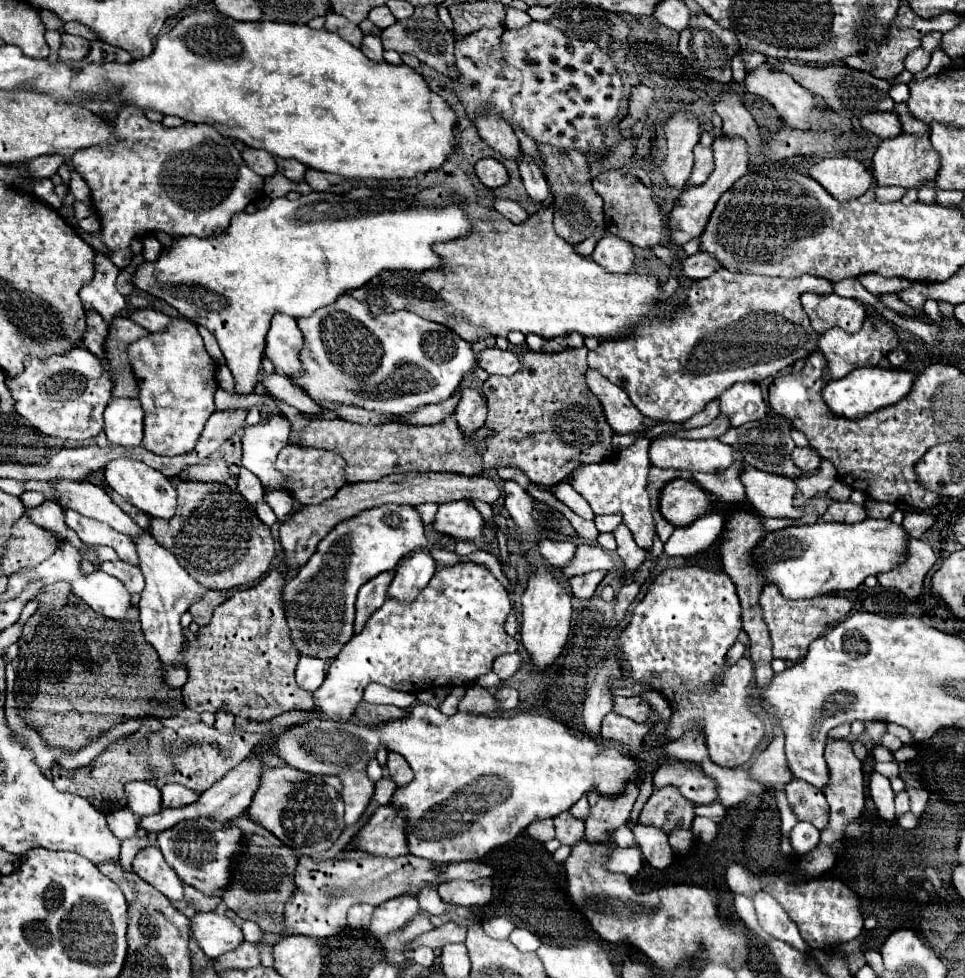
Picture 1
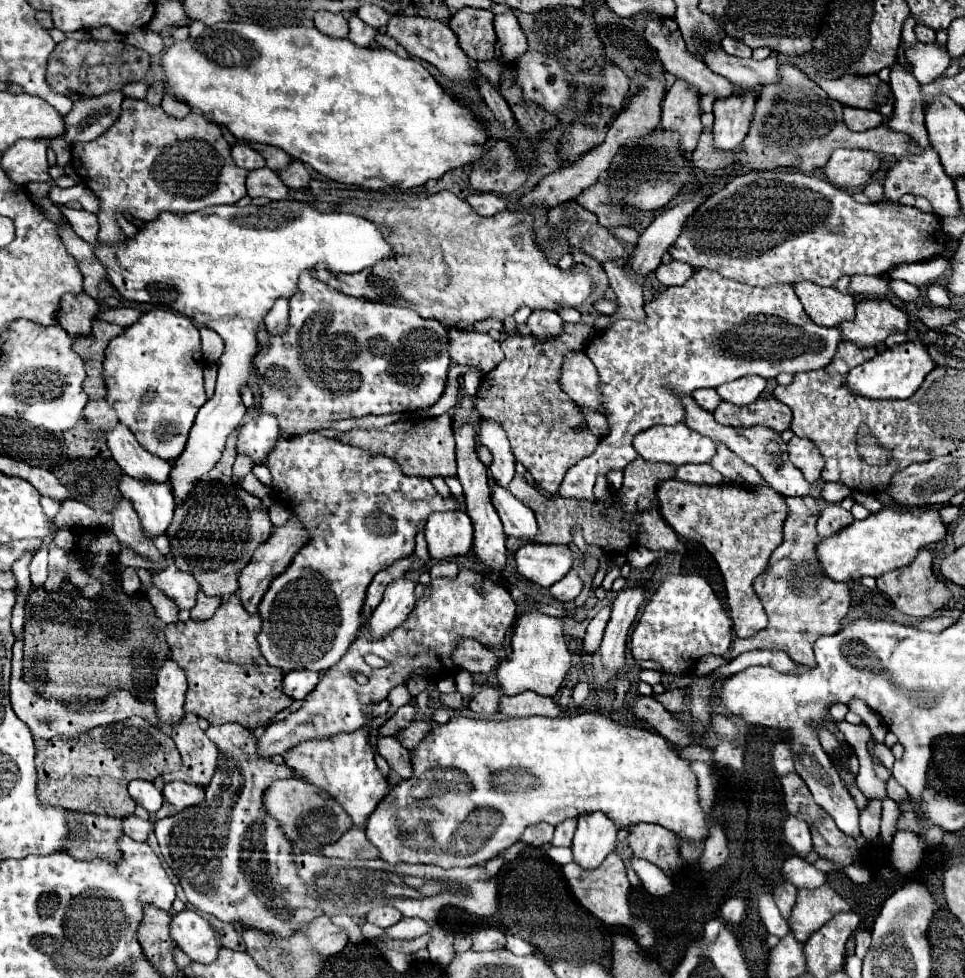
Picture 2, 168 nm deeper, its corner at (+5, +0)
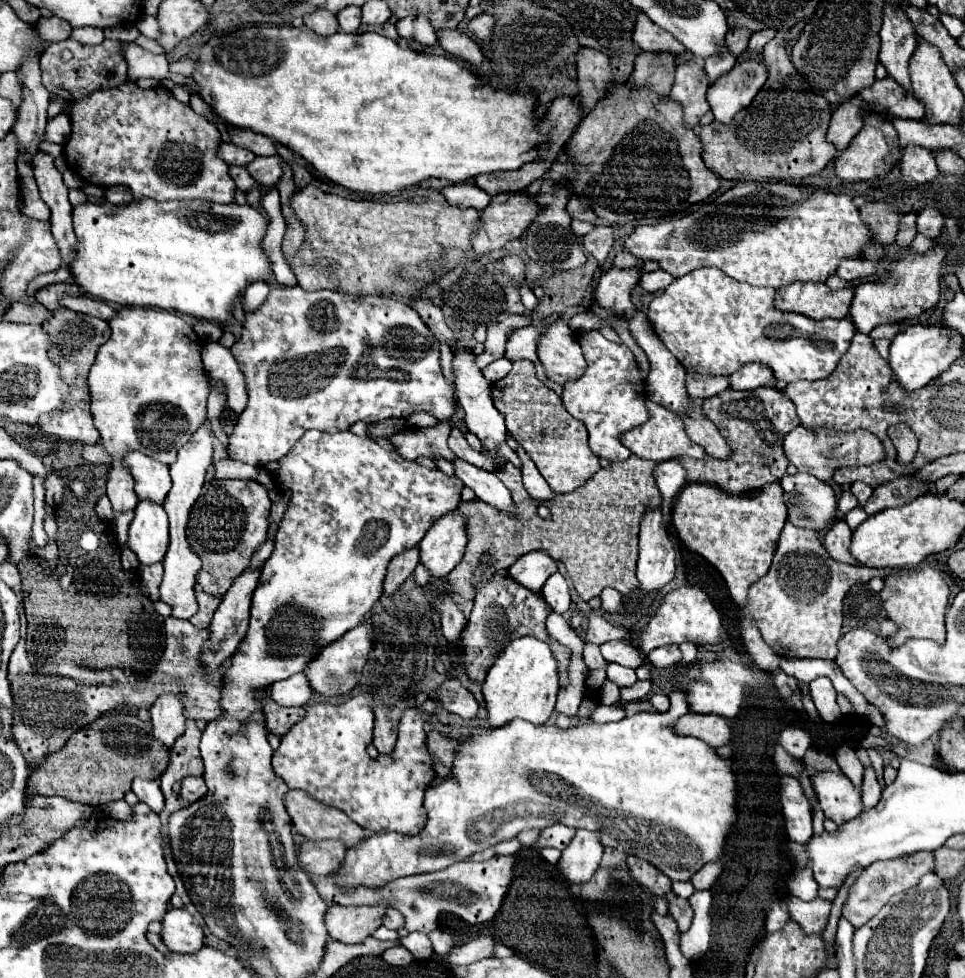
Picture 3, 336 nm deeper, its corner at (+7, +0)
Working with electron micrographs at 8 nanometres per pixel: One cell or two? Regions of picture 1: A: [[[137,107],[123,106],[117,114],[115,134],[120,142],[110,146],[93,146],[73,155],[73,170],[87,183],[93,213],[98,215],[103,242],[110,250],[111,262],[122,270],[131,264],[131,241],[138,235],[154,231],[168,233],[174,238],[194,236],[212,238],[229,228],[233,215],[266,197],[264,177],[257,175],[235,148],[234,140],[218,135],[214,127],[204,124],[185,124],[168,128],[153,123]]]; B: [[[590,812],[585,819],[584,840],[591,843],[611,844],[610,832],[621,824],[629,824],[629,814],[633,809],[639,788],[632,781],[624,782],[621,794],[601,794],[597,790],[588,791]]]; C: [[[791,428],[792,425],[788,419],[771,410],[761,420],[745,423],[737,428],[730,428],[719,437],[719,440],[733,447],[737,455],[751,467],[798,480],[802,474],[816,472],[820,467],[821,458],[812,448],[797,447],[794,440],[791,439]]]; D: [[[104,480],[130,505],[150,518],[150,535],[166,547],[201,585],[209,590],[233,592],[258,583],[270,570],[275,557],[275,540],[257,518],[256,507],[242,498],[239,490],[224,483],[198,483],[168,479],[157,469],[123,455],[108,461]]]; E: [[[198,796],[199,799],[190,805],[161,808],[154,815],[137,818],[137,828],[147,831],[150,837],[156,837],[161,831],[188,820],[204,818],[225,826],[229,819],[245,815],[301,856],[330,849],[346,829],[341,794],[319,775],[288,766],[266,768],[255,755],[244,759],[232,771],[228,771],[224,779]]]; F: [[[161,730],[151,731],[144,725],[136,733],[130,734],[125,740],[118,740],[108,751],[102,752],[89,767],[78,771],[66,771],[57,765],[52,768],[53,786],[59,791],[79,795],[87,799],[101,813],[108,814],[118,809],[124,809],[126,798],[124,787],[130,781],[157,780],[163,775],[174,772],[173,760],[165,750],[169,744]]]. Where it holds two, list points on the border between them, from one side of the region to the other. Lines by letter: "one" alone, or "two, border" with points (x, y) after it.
A: one
B: one
C: two, border (796, 446), (790, 454), (790, 459), (802, 473)
D: two, border (175, 481), (176, 507), (173, 514), (166, 518), (159, 516), (149, 517)
E: two, border (265, 767), (259, 775), (257, 786), (246, 807), (245, 814)
F: one

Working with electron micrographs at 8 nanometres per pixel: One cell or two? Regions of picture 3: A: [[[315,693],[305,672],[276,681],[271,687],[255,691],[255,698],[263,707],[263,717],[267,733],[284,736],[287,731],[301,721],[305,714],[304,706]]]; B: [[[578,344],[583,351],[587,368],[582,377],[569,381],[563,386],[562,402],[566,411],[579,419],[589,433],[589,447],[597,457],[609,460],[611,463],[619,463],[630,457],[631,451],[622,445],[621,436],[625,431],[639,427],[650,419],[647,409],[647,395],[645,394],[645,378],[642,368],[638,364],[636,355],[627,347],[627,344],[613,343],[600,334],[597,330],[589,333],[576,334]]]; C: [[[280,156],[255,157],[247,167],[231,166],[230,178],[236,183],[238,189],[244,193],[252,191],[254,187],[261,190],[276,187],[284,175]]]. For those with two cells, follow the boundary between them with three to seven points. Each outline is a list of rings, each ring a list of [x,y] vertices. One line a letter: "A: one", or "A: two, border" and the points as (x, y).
A: two, border (270, 687), (269, 694), (276, 702), (286, 706), (303, 706)
B: one
C: two, border (246, 167), (249, 173), (264, 188)

